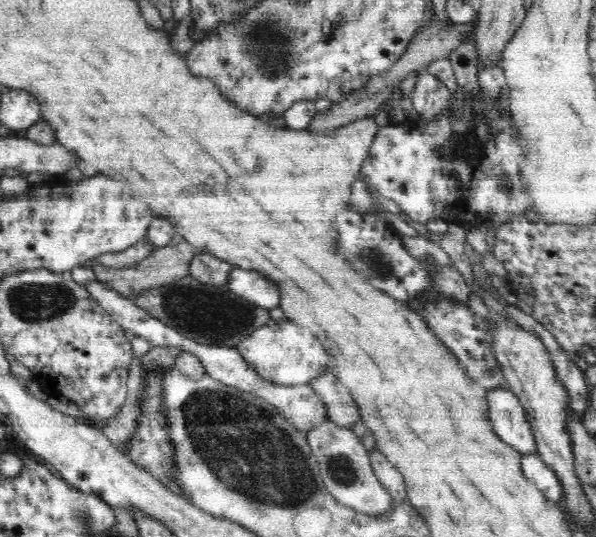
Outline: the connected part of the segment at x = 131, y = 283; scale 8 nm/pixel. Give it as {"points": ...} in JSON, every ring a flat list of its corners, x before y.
{"points":[[176,234,166,246,155,248,150,256,144,258,134,266,124,268,110,268,103,264,92,262,90,267,96,275,96,280,109,286,111,290,118,292,125,298,135,299,140,292,162,286,163,284,172,284,175,280,189,274,189,266,192,259,200,250,196,246,188,243,180,234]]}

